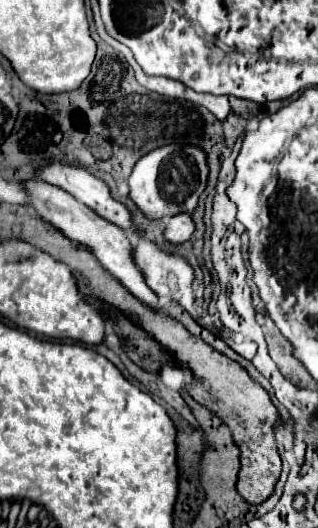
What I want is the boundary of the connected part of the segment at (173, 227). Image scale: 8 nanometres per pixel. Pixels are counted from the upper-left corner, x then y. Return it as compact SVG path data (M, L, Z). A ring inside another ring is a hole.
M176 214L166 222L166 230L164 230L164 238L168 244L184 244L190 240L194 232L194 222L190 214Z

